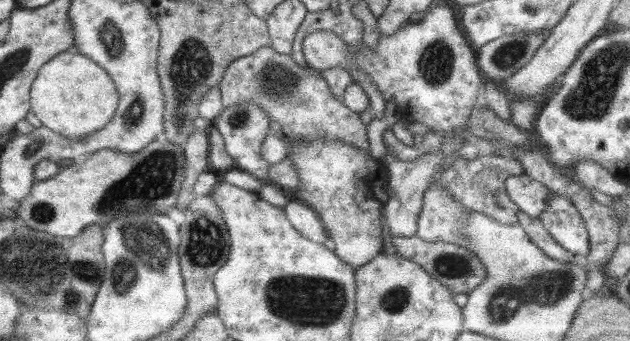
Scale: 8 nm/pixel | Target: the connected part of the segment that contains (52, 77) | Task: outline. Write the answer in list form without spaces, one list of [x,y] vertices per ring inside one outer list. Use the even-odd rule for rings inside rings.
[[[68,51],[57,54],[40,67],[30,90],[30,111],[50,131],[68,140],[85,139],[112,122],[120,95],[111,76],[97,62]]]

